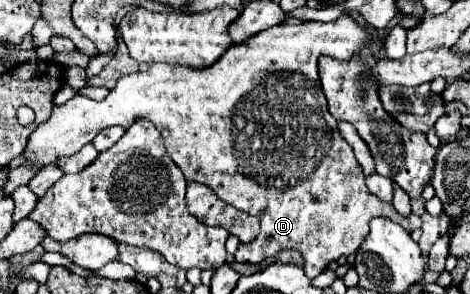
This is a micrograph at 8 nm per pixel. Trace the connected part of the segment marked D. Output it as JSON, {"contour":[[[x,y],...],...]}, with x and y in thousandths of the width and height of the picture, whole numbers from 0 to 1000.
{"contour":[[[732,54],[715,75],[617,75],[579,88],[540,116],[515,150],[489,156],[489,170],[481,170],[481,184],[438,238],[319,218],[311,245],[260,259],[247,299],[217,347],[204,347],[179,320],[162,320],[140,354],[115,361],[106,408],[85,422],[60,469],[51,524],[55,544],[81,551],[85,578],[102,558],[115,558],[128,531],[162,524],[221,435],[260,429],[268,442],[294,401],[311,401],[328,415],[345,456],[353,517],[379,558],[396,612],[438,626],[468,680],[553,748],[553,803],[532,830],[506,837],[502,891],[549,898],[604,844],[621,844],[647,871],[651,939],[668,946],[702,891],[728,871],[745,871],[762,850],[774,803],[783,796],[783,755],[791,735],[821,735],[868,789],[898,769],[889,728],[872,728],[864,741],[843,721],[838,694],[813,687],[787,660],[783,633],[774,626],[770,565],[753,537],[745,490],[723,463],[715,408],[702,395],[694,327],[681,299],[681,184],[736,207],[766,184],[774,156],[787,156],[796,190],[809,184],[774,88],[749,54]]]}

